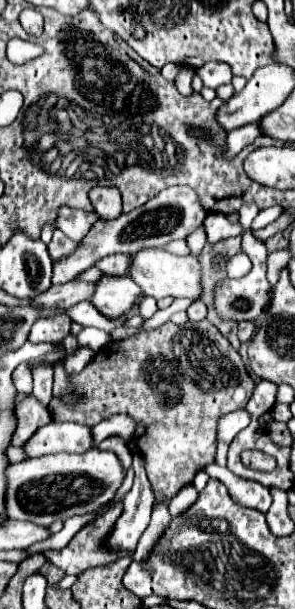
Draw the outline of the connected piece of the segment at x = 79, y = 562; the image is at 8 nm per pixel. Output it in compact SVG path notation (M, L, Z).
M110 502L106 506L102 506L98 512L96 512L96 518L92 522L88 522L70 542L66 548L62 550L46 550L44 556L48 562L52 562L54 566L62 568L66 574L80 574L82 570L86 568L92 568L92 566L104 566L108 562L114 562L116 558L133 557L134 552L108 552L106 548L102 548L102 542L104 542L104 536L110 532L110 528L114 526L114 522L118 520L118 516L122 514L122 502Z

